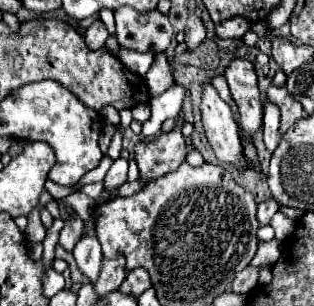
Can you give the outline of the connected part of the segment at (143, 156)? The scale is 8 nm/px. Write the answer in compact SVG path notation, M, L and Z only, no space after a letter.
M178 117L178 125L170 133L160 133L154 139L134 145L134 161L138 163L140 179L152 181L180 167L186 159L186 143L182 137L184 119Z

